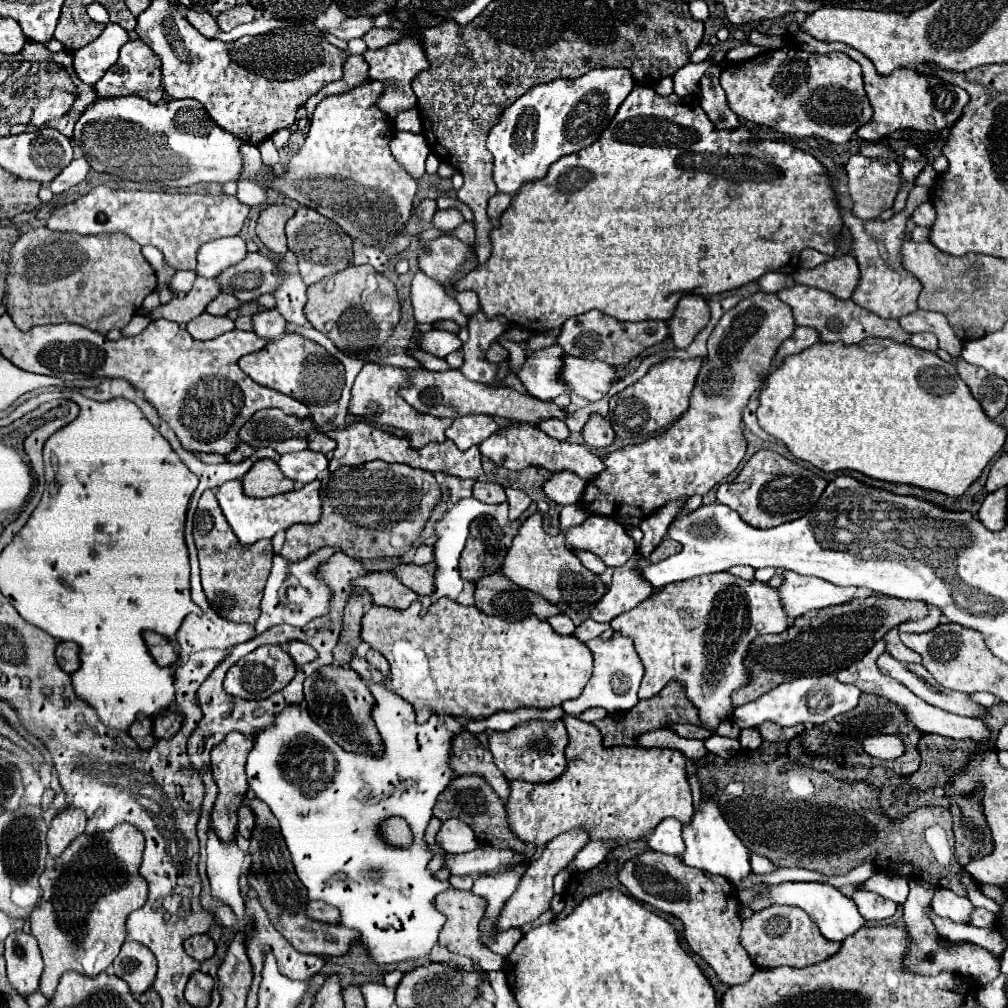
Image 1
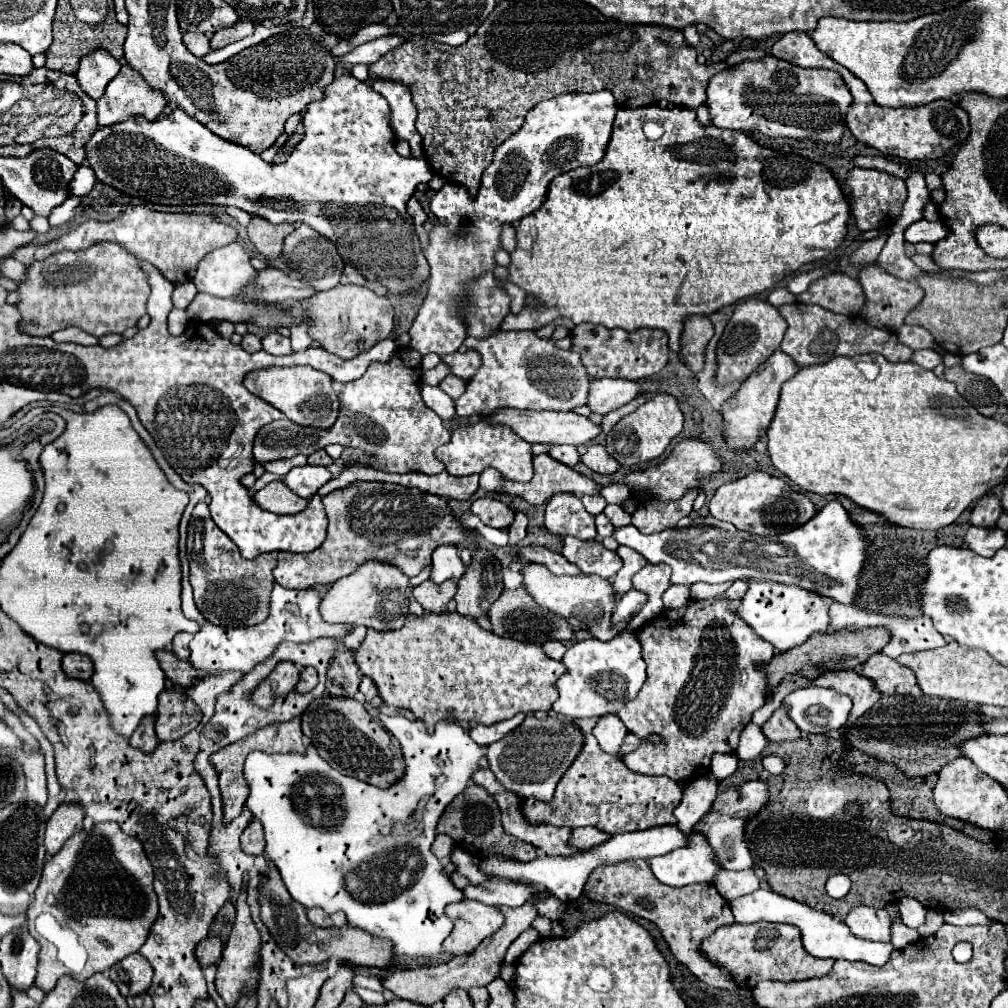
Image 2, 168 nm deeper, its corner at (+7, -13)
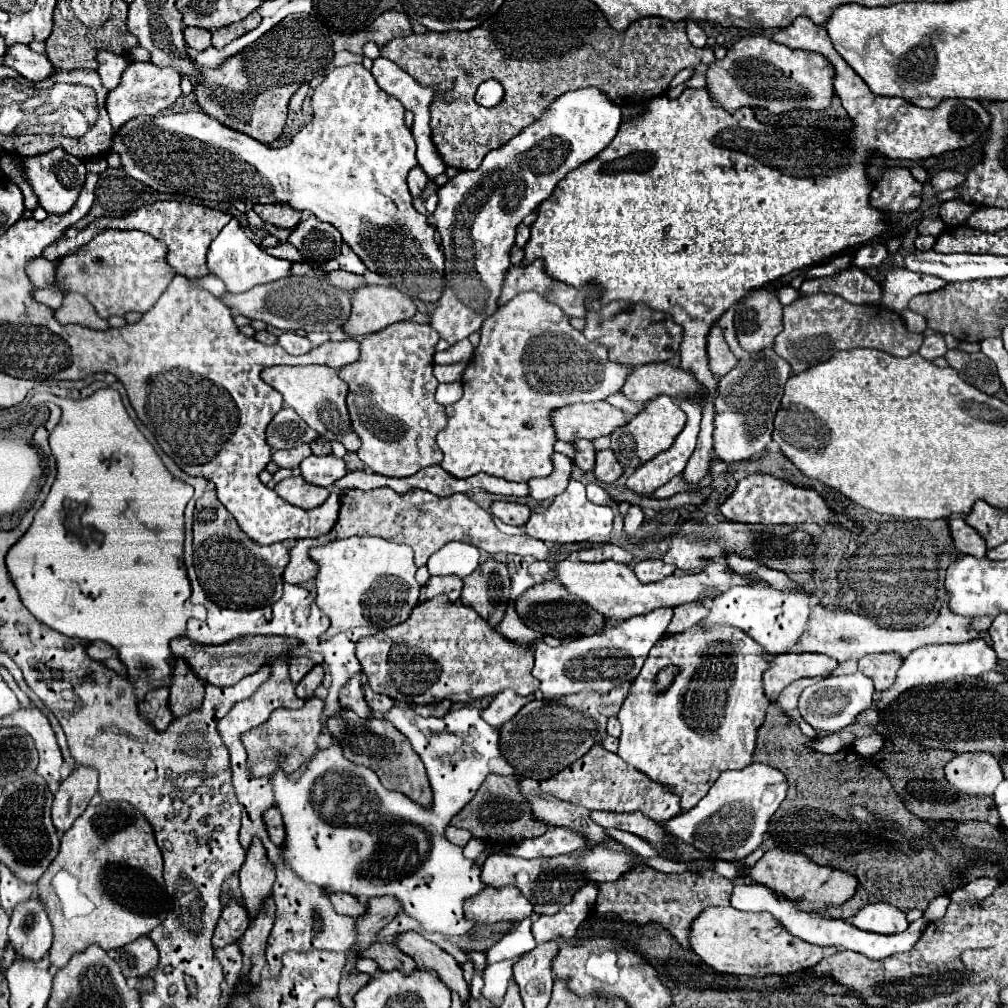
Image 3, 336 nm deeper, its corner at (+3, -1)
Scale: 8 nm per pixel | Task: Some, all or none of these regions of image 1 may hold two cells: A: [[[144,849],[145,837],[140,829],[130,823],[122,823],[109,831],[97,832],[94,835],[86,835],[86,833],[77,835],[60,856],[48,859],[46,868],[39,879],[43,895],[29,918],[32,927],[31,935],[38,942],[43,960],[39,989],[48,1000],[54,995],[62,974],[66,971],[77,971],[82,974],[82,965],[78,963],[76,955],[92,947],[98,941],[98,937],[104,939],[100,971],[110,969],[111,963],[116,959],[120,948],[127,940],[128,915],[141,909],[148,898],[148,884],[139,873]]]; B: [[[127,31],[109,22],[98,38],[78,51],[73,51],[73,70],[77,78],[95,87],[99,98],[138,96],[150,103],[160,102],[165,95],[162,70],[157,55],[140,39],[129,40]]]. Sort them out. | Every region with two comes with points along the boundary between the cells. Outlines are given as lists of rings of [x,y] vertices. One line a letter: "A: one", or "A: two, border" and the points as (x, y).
A: one
B: two, border (129, 40), (119, 49), (117, 59), (93, 85)

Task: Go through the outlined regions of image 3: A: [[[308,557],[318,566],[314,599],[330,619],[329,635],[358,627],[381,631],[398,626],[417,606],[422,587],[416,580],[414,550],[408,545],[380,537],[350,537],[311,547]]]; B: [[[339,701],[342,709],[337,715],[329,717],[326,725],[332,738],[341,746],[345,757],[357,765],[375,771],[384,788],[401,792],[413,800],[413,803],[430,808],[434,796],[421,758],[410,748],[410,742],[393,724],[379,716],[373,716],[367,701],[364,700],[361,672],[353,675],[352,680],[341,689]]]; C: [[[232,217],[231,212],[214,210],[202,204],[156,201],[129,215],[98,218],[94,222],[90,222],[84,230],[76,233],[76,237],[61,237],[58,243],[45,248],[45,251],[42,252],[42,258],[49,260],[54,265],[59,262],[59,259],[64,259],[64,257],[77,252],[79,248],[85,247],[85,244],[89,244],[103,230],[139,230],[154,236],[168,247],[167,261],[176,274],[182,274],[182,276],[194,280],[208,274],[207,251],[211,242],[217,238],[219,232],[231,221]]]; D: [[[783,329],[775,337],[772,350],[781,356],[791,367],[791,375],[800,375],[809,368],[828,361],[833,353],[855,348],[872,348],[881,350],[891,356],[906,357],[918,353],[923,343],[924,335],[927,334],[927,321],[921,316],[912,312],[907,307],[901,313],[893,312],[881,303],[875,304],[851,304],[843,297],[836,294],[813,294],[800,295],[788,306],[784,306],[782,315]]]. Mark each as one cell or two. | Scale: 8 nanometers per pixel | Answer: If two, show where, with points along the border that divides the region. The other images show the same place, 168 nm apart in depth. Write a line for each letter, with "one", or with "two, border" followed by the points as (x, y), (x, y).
A: one
B: two, border (342, 709), (346, 708), (354, 711), (363, 719), (372, 716)
C: one
D: two, border (900, 313), (904, 325), (910, 331), (924, 334)

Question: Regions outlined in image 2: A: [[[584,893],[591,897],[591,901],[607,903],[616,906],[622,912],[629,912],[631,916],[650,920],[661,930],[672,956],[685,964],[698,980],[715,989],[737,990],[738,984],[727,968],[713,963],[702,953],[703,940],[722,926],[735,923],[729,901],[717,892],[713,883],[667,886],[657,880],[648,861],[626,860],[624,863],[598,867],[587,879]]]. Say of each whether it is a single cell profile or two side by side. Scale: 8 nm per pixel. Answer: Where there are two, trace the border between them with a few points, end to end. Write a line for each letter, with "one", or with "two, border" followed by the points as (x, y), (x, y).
A: one

